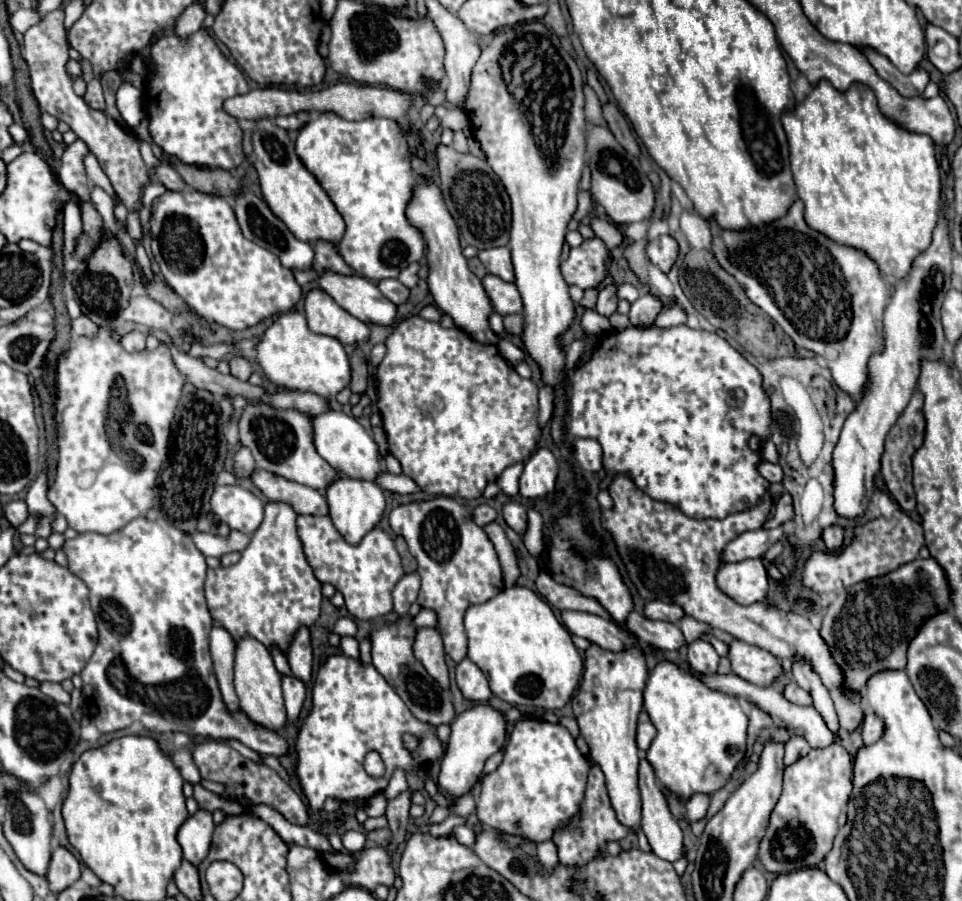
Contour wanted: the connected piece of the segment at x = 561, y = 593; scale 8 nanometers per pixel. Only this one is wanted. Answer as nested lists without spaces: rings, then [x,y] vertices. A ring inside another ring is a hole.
[[[540,572],[536,586],[538,586],[538,592],[558,610],[580,610],[580,612],[588,612],[588,614],[596,614],[596,616],[604,616],[606,620],[612,620],[612,616],[608,616],[608,612],[600,608],[598,600],[592,600],[592,596],[580,596],[580,592],[576,592],[574,588],[568,588],[566,584],[556,582],[546,572]]]

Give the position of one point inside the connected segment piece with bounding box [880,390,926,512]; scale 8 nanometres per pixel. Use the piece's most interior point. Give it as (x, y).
(906, 437)

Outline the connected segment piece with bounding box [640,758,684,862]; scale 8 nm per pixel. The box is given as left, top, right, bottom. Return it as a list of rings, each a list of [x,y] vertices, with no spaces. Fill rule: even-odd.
[[[640,760],[640,792],[642,792],[642,830],[648,836],[652,852],[668,862],[678,860],[682,850],[682,830],[672,818],[666,798],[656,782],[652,766]]]

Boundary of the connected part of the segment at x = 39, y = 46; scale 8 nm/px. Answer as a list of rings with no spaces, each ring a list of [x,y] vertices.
[[[52,10],[46,16],[40,18],[38,24],[30,26],[24,34],[24,46],[22,46],[22,58],[28,64],[30,80],[32,80],[32,92],[40,104],[42,112],[48,112],[50,116],[66,122],[78,138],[82,138],[90,152],[100,162],[102,170],[110,178],[118,198],[124,202],[128,210],[140,208],[140,186],[148,182],[148,168],[142,166],[142,154],[140,154],[140,140],[114,120],[110,120],[104,112],[92,112],[88,104],[74,94],[74,78],[66,72],[68,56],[68,40],[66,40],[66,28],[64,28],[64,10]]]

